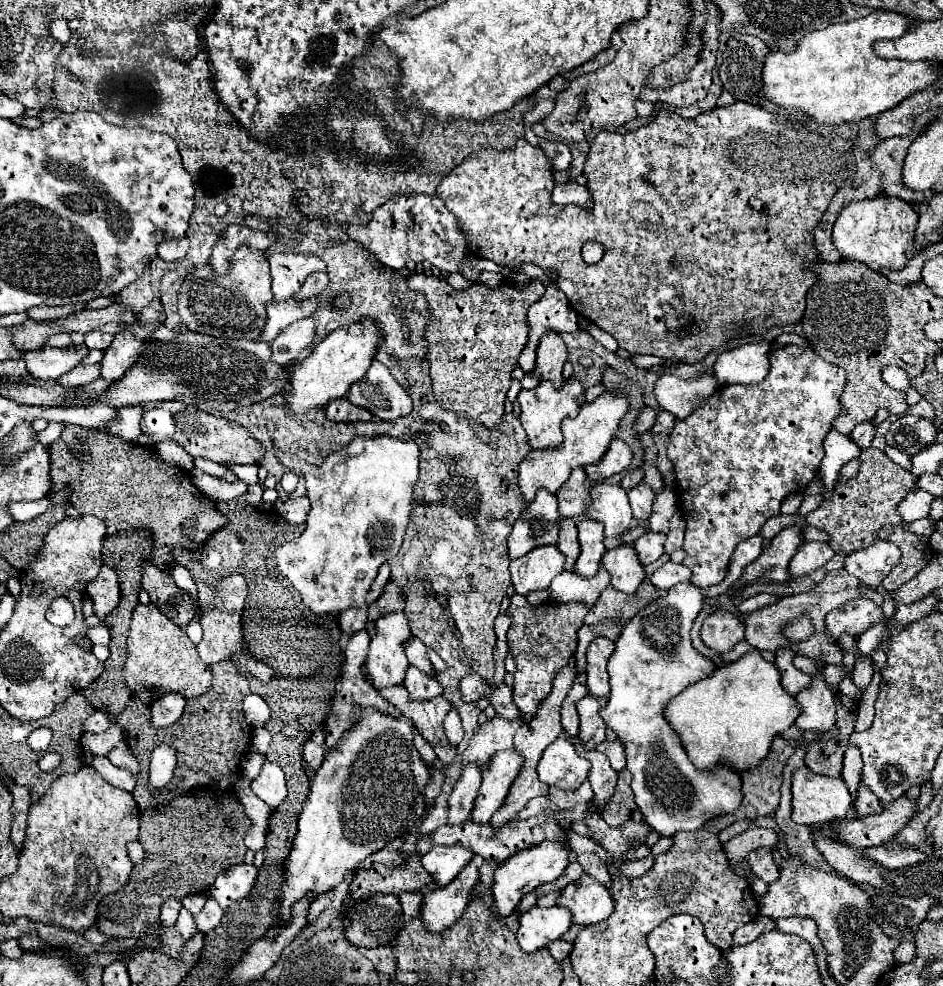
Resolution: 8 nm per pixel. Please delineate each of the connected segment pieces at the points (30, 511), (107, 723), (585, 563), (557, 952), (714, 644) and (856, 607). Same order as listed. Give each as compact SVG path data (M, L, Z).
M43 498L31 502L17 502L11 505L11 515L15 521L29 521L37 517L39 513L47 511L51 507L49 498Z
M95 711L89 719L85 719L85 731L97 731L97 733L101 733L101 731L107 731L109 727L111 727L113 723L111 723L111 719L107 717L107 713L103 713L103 711Z
M581 519L577 523L577 529L579 529L581 555L575 563L575 573L583 575L583 577L593 577L607 551L603 545L603 523L591 521L591 519Z
M557 939L555 943L549 943L547 949L549 949L549 953L551 953L551 957L553 957L555 961L561 961L561 959L565 959L565 957L571 953L573 945L567 943L567 941L563 941L563 939Z
M713 613L703 621L701 639L717 653L727 653L745 639L745 625L733 613Z
M855 599L855 603L847 603L847 607L841 607L839 611L831 611L825 617L825 633L833 641L837 641L841 635L859 637L871 625L879 623L881 617L883 617L881 607L865 599Z

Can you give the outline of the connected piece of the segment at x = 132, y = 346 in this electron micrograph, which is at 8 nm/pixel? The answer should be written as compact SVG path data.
M123 329L115 335L113 343L107 347L105 357L101 361L101 377L117 381L129 371L139 359L139 351L143 351L145 339L137 337L129 329Z

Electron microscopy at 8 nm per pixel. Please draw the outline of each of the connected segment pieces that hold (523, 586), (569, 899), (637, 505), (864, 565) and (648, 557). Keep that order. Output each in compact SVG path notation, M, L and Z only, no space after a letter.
M543 545L511 561L511 583L519 595L549 589L551 581L563 573L563 567L565 555L553 545Z
M583 873L579 881L567 885L557 899L557 905L567 907L573 913L573 923L591 925L607 919L613 913L613 897L609 889Z
M639 483L637 487L633 487L629 491L629 501L631 501L631 509L633 509L635 519L649 519L651 507L655 501L655 493L647 483Z
M877 541L875 545L851 553L845 559L844 569L859 578L865 587L876 589L891 572L892 567L900 563L900 558L901 551L895 543Z
M645 531L645 533L633 543L633 547L635 547L637 555L639 555L639 561L641 561L643 565L649 565L649 563L657 561L657 559L665 553L665 547L663 547L663 545L665 545L665 539L667 539L665 533Z

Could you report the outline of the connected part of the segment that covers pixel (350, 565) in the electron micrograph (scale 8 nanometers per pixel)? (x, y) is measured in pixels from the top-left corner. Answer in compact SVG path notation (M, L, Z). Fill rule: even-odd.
M357 435L341 451L333 451L321 465L309 465L294 454L287 454L274 447L278 460L289 469L301 471L307 487L311 511L307 515L307 527L301 537L289 545L281 545L277 551L277 567L291 585L299 591L305 607L313 613L341 613L351 607L365 605L367 587L377 577L377 569L397 555L413 509L413 489L419 481L419 447L415 441L393 439L391 435L363 437Z

